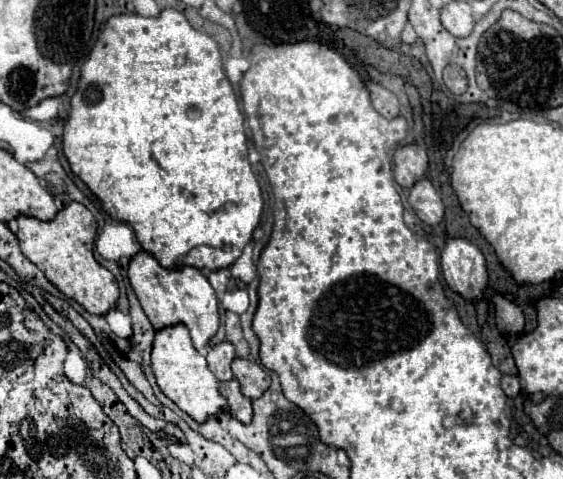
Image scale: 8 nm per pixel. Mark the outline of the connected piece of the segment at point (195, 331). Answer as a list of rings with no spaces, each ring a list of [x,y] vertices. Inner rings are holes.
[[[142,249],[130,259],[128,281],[134,287],[134,293],[154,329],[184,323],[190,331],[196,349],[204,349],[208,345],[210,337],[218,329],[218,299],[212,285],[200,273],[200,269],[196,267],[164,269],[148,251]]]

